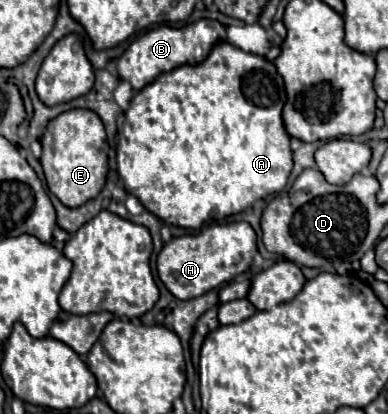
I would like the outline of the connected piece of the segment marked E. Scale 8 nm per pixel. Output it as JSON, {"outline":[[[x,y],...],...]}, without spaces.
{"outline":[[[67,110],[61,112],[57,118],[49,120],[43,136],[41,136],[41,146],[43,146],[43,154],[41,154],[41,166],[45,172],[45,180],[47,180],[47,188],[69,208],[77,208],[81,204],[85,204],[87,200],[91,200],[93,196],[97,196],[105,184],[107,178],[107,154],[103,152],[105,146],[105,128],[101,118],[93,112],[93,110]]]}

